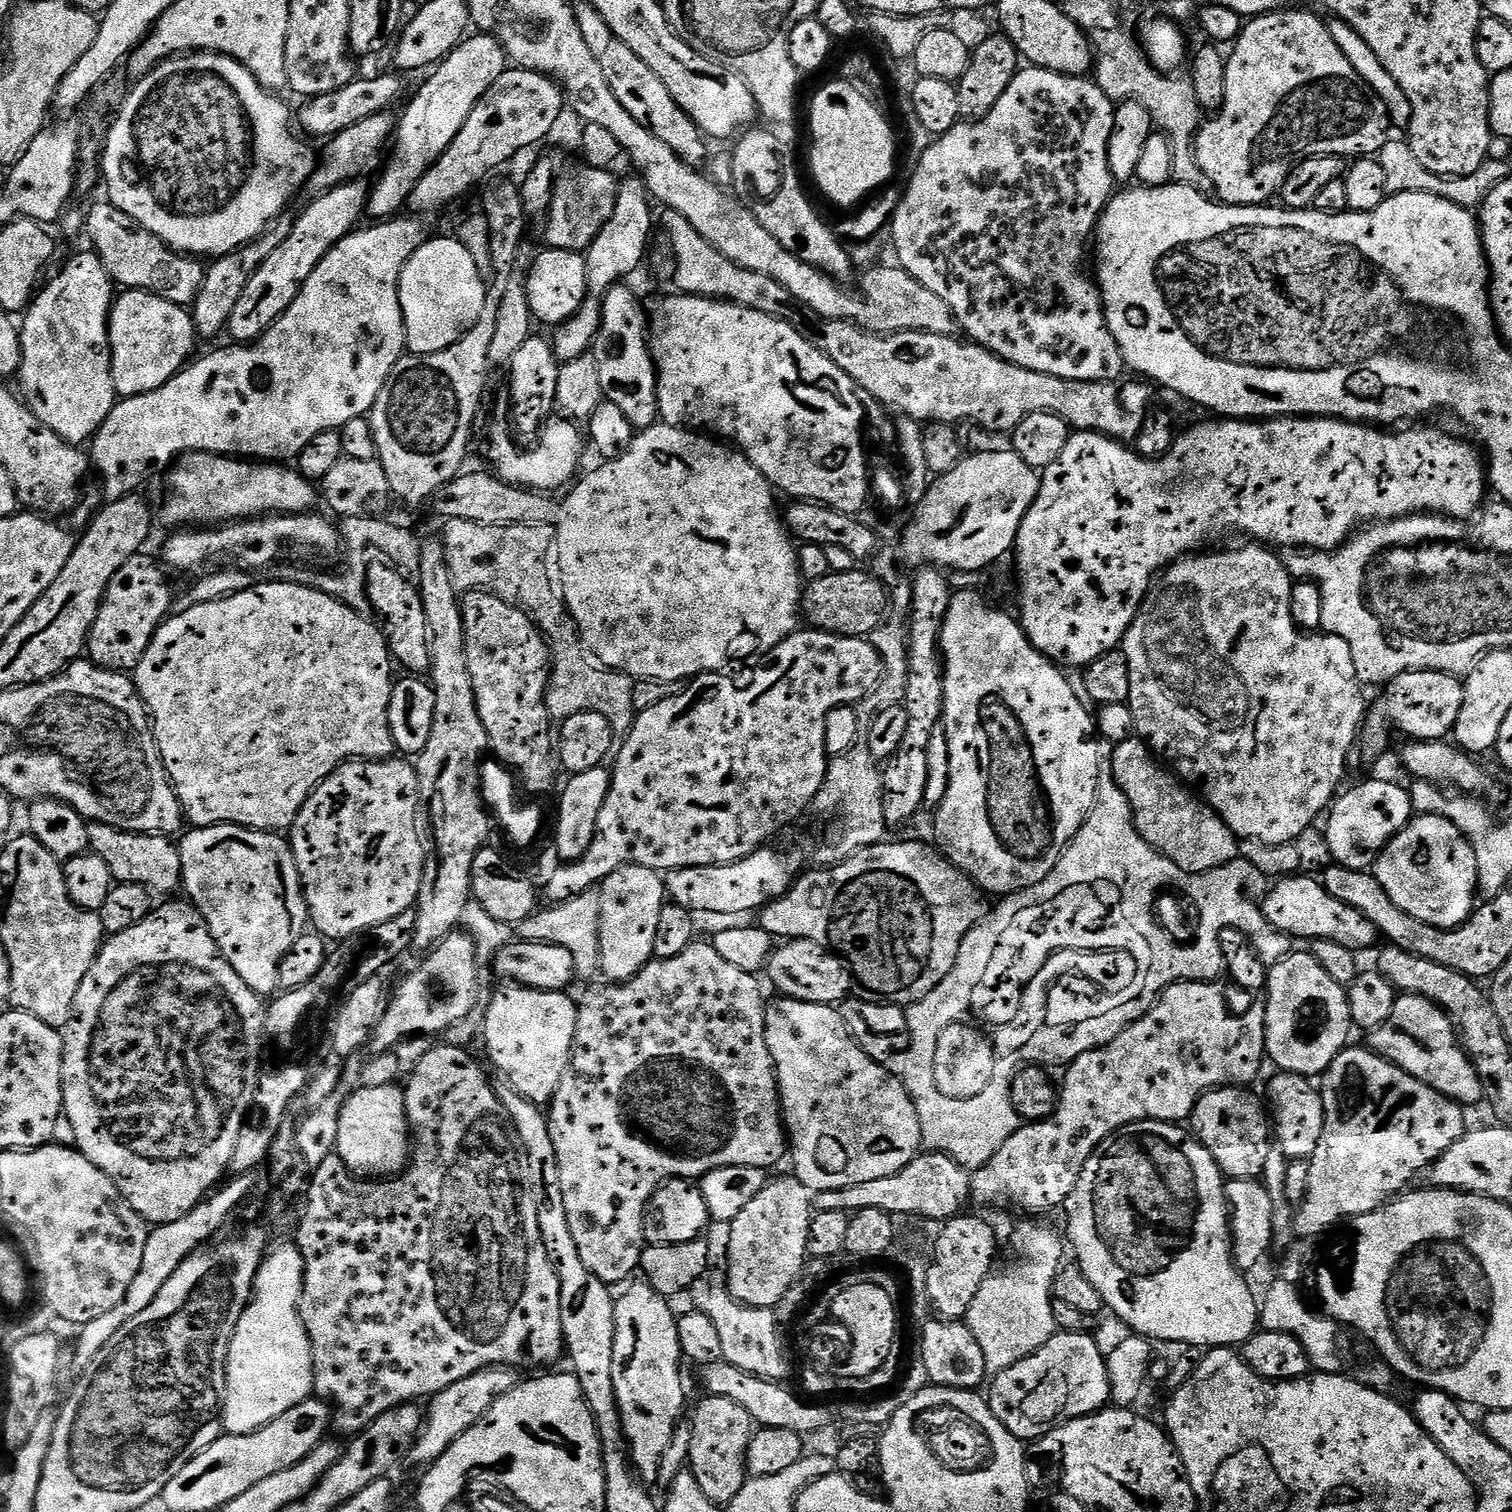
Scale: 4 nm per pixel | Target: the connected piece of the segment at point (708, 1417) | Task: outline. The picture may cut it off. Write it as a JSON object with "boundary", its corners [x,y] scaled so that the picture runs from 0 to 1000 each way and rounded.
{"boundary":[[[466,923],[466,927],[458,934],[458,948],[455,950],[455,968],[454,970],[462,978],[462,983],[472,994],[481,996],[485,991],[487,990],[492,981],[496,978],[495,976],[495,957],[497,953],[499,940],[488,927],[483,927],[483,925],[475,925]]]}

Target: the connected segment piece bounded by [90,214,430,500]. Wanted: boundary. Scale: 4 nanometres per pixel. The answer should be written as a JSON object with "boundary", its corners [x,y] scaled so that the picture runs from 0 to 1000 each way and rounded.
{"boundary":[[[263,142],[259,146],[244,147],[244,151],[236,150],[235,153],[224,159],[217,166],[216,171],[213,171],[213,173],[210,173],[210,176],[208,176],[208,181],[205,181],[205,184],[202,184],[202,187],[198,194],[194,197],[194,200],[192,200],[190,204],[179,214],[171,225],[165,227],[163,229],[146,230],[144,233],[134,236],[133,238],[128,237],[126,240],[120,243],[117,249],[112,250],[112,253],[110,253],[104,258],[93,262],[86,262],[77,266],[73,271],[70,279],[67,279],[67,282],[60,292],[60,296],[63,296],[62,310],[65,315],[69,317],[69,329],[71,331],[77,331],[81,328],[92,326],[93,325],[92,323],[97,317],[101,317],[105,312],[110,313],[117,303],[126,299],[140,299],[142,302],[166,303],[169,306],[193,306],[198,302],[200,298],[202,298],[203,294],[206,290],[210,290],[210,287],[223,285],[228,283],[229,279],[243,276],[249,267],[253,255],[255,255],[257,248],[269,234],[270,224],[267,220],[267,208],[265,204],[265,192],[267,177],[271,175],[273,169],[277,167],[278,164],[281,163],[284,156],[282,149],[278,146],[280,145],[277,142],[267,142]]]}

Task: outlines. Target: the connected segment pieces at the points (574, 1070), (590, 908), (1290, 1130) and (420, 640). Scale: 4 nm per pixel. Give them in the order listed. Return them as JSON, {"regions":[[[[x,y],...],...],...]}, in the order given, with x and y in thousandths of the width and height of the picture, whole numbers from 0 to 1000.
{"regions":[[[[458,623],[456,626],[454,626],[454,628],[451,628],[451,631],[446,631],[446,634],[440,634],[440,635],[432,634],[429,635],[428,639],[418,648],[399,649],[397,650],[397,653],[392,653],[386,659],[383,659],[381,667],[381,683],[378,690],[378,703],[376,710],[370,714],[370,718],[367,725],[364,728],[364,732],[362,733],[361,737],[362,739],[362,747],[364,747],[364,755],[366,755],[366,763],[369,766],[369,779],[372,782],[372,795],[374,795],[374,806],[377,808],[377,816],[380,816],[380,824],[382,824],[382,832],[385,832],[385,835],[387,836],[388,840],[390,840],[390,843],[393,843],[399,849],[407,851],[407,849],[411,849],[410,850],[412,850],[416,846],[415,844],[418,841],[420,842],[423,839],[423,831],[427,825],[426,801],[429,799],[431,790],[441,780],[457,780],[460,782],[467,776],[470,776],[470,774],[475,774],[480,771],[499,771],[499,772],[511,774],[511,772],[518,765],[519,767],[520,747],[519,739],[516,735],[516,716],[513,715],[513,703],[511,701],[509,692],[507,692],[507,671],[505,670],[507,661],[505,661],[505,656],[503,654],[503,651],[500,647],[501,646],[498,644],[493,642],[488,642],[488,639],[485,639],[483,636],[480,636],[480,634],[478,634],[478,631],[475,631],[475,628],[472,628],[471,624]]],[[[392,589],[374,598],[366,598],[355,603],[350,608],[341,612],[343,621],[347,623],[368,624],[372,628],[377,628],[380,632],[382,646],[395,645],[397,643],[397,626],[396,626],[396,610],[397,609],[397,591]]],[[[847,708],[843,711],[839,717],[837,728],[845,761],[853,768],[867,767],[876,744],[876,732],[873,722],[866,712]]],[[[257,372],[243,373],[243,397],[245,404],[252,407],[253,417],[257,424],[260,437],[272,446],[280,446],[284,442],[284,424],[282,414],[282,403],[279,401],[277,388],[269,380]]]]}

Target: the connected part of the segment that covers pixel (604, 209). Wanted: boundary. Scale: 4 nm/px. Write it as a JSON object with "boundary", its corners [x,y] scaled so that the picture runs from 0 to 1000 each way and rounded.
{"boundary":[[[378,111],[376,114],[371,113],[368,117],[366,128],[365,129],[365,136],[362,138],[362,142],[359,146],[360,148],[360,161],[364,164],[369,165],[377,165],[378,167],[386,167],[393,160],[393,157],[401,149],[403,142],[406,142],[407,136],[407,126],[409,125],[408,117],[405,117],[405,114],[401,111]]]}

